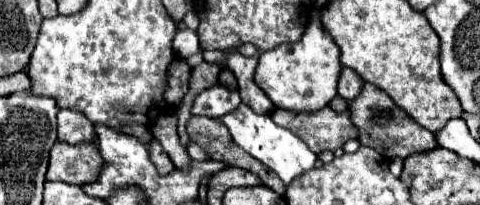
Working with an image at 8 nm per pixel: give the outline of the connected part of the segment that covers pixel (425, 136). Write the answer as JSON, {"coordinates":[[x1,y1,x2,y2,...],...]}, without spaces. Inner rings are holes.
{"coordinates":[[364,84,362,86,362,92,360,96,356,96,350,106,348,106,348,112,350,112,350,120,356,124,358,128,358,142,362,146,370,146,378,152,382,152,382,156,386,158,394,158,394,156,410,156,410,154,416,154,416,152,426,152,426,150,432,150,436,148,436,138,430,130,422,128,420,124,416,124,402,108,398,108,392,98,376,88,374,84]]}

